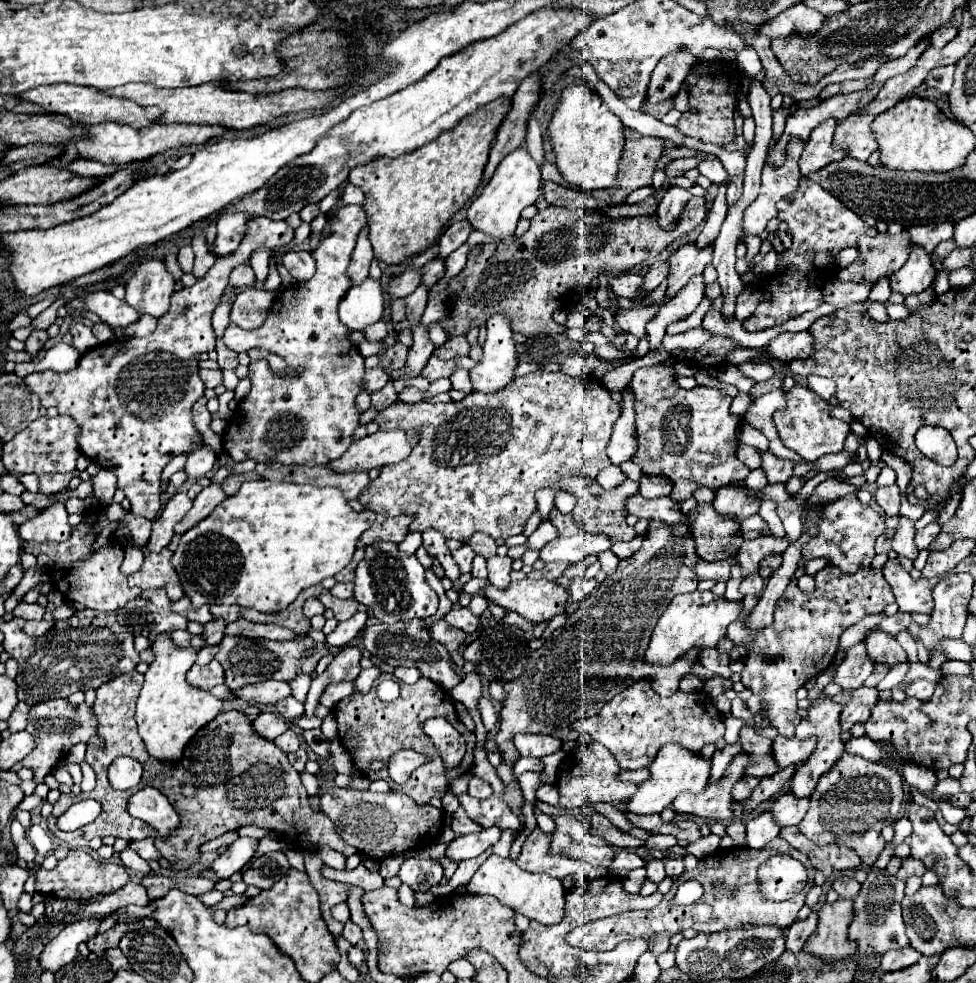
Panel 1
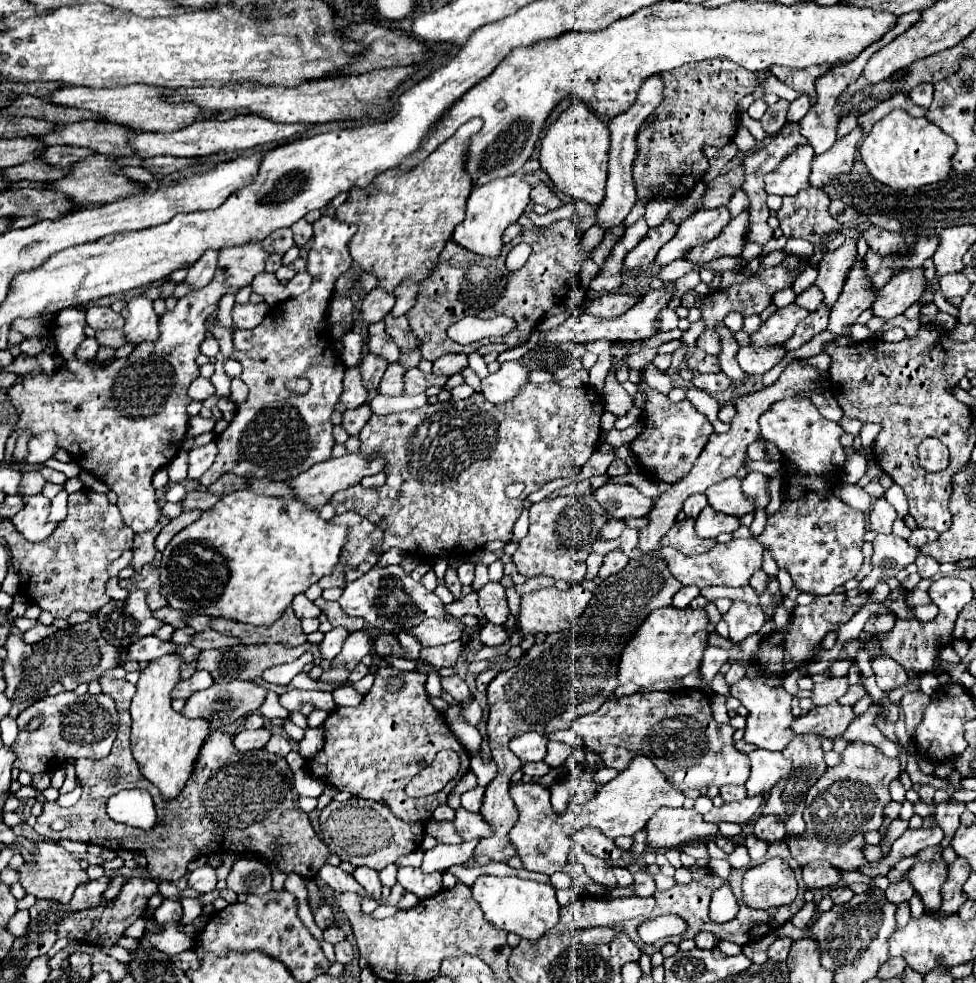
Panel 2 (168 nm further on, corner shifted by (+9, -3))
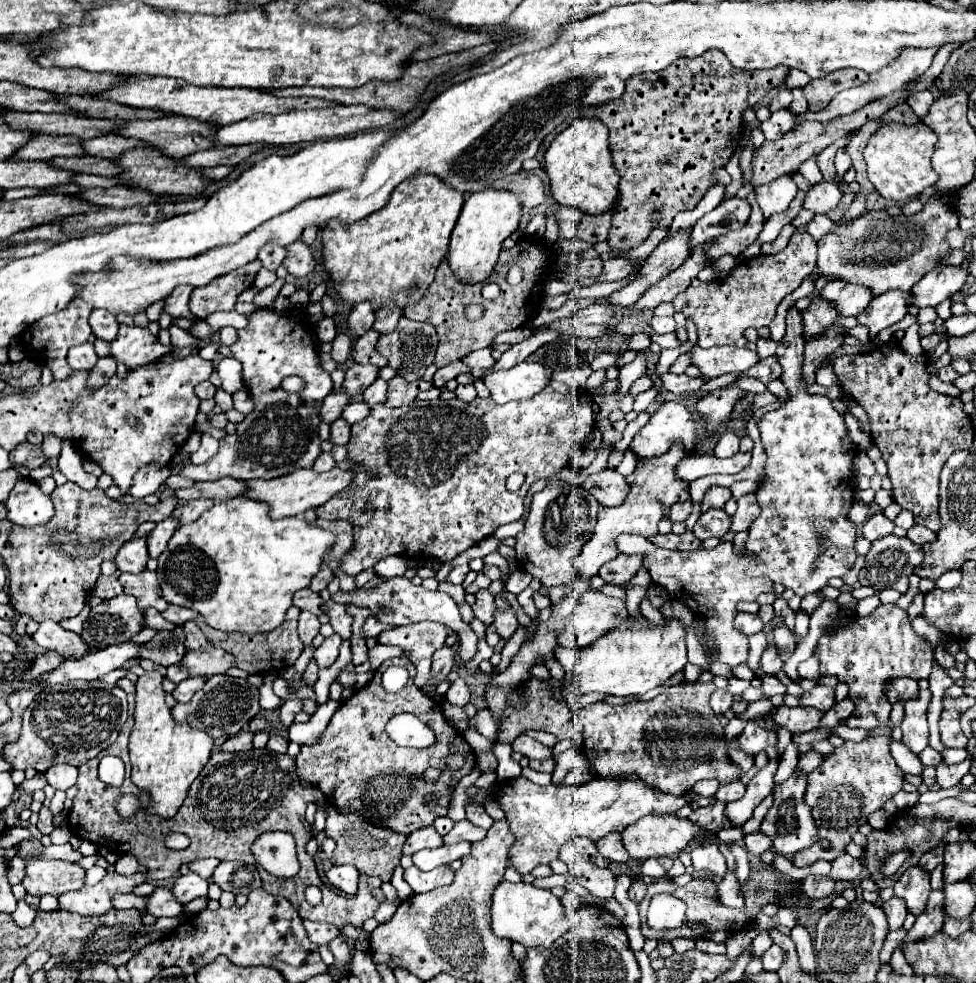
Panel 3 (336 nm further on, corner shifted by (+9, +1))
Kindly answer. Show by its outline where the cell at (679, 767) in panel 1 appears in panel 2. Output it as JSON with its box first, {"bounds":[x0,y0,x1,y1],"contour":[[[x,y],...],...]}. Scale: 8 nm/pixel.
{"bounds":[511,755,685,875],"contour":[[[637,755],[629,769],[621,771],[613,781],[601,785],[595,791],[595,797],[587,803],[571,801],[563,815],[557,815],[549,801],[549,789],[535,783],[521,783],[511,789],[513,801],[519,811],[519,821],[511,829],[513,845],[517,847],[517,855],[521,857],[527,871],[537,871],[545,875],[553,875],[561,871],[568,863],[571,851],[572,836],[585,827],[599,829],[603,835],[615,839],[619,835],[635,835],[643,829],[643,823],[659,809],[659,807],[683,807],[685,795],[677,791],[665,775],[653,765],[647,755]]]}

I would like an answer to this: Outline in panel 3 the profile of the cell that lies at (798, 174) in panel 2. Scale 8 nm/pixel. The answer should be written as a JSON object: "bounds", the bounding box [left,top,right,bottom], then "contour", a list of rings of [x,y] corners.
{"bounds":[755,173,797,217],"contour":[[[787,173],[771,183],[759,185],[755,189],[757,195],[757,203],[763,209],[765,217],[771,217],[773,213],[781,213],[789,207],[789,203],[793,201],[797,193],[797,185],[793,181],[793,173]]]}

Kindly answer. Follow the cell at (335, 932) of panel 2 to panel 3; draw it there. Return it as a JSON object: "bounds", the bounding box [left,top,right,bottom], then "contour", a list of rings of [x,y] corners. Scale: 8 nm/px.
{"bounds":[303,921,339,945],"contour":[[[303,921],[307,935],[313,943],[317,945],[327,945],[331,939],[335,939],[339,935],[339,929],[331,923],[315,923],[315,921]]]}

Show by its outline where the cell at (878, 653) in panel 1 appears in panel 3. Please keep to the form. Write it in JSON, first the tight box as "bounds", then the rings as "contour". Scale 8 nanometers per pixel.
{"bounds":[885,679,919,703],"contour":[[[893,679],[891,683],[885,683],[885,695],[889,699],[889,703],[897,703],[899,699],[903,701],[909,701],[909,699],[917,699],[919,697],[919,687],[917,687],[917,681],[913,679]]]}

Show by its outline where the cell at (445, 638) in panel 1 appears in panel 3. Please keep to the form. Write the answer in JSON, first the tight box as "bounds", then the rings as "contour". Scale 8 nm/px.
{"bounds":[431,647,455,683],"contour":[[[441,647],[439,651],[435,651],[433,667],[431,667],[433,679],[437,683],[443,681],[449,675],[449,671],[453,669],[453,665],[455,665],[455,647]]]}

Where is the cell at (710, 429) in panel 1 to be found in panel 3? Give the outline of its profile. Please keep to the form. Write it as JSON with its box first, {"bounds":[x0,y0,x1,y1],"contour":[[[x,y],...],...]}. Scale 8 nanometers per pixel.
{"bounds":[631,401,697,457],"contour":[[[667,401],[633,437],[631,449],[637,457],[659,457],[671,449],[671,443],[683,443],[695,451],[697,429],[691,411],[683,401]]]}

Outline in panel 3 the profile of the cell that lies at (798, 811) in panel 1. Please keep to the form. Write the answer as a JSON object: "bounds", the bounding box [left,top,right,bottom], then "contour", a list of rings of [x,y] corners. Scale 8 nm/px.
{"bounds":[745,831,771,855],"contour":[[[755,831],[755,833],[749,833],[745,835],[745,847],[753,853],[753,855],[761,855],[765,849],[769,849],[771,841],[767,839],[767,835],[761,835],[761,831]]]}

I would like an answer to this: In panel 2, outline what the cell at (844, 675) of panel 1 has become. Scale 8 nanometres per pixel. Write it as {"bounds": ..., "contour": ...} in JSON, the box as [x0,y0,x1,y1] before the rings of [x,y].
{"bounds":[811,677,847,707],"contour":[[[839,677],[839,679],[825,679],[825,683],[815,683],[811,689],[811,701],[815,707],[823,707],[829,705],[833,701],[837,701],[839,697],[843,697],[847,693],[847,677]]]}

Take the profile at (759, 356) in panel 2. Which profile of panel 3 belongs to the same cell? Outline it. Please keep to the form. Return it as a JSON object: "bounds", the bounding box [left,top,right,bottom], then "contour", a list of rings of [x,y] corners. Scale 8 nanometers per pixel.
{"bounds":[689,345,759,377],"contour":[[[695,345],[689,353],[693,359],[693,365],[697,365],[705,377],[719,377],[725,373],[743,373],[759,361],[757,351],[753,351],[749,347],[701,349]]]}

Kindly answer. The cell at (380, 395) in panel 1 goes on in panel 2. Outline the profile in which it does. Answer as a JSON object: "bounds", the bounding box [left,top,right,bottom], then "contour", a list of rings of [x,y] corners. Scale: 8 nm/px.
{"bounds":[343,403,371,435],"contour":[[[363,403],[361,407],[357,409],[351,409],[351,411],[345,411],[343,413],[343,427],[349,435],[359,435],[359,431],[363,429],[363,425],[367,423],[367,419],[371,417],[371,409],[367,403]]]}

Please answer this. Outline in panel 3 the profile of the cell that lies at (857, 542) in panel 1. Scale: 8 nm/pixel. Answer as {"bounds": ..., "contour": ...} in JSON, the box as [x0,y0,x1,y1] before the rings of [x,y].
{"bounds":[747,309,857,597],"contour":[[[789,309],[787,313],[787,333],[779,341],[777,357],[781,363],[783,383],[789,391],[791,401],[775,411],[769,411],[759,421],[763,449],[767,453],[767,475],[757,489],[757,501],[761,505],[761,515],[749,527],[747,549],[759,559],[759,565],[751,567],[751,575],[767,575],[773,583],[791,587],[799,597],[815,593],[827,585],[831,577],[843,577],[855,565],[855,539],[857,525],[849,519],[849,509],[855,499],[855,481],[851,479],[851,463],[855,457],[855,445],[851,443],[843,415],[837,413],[827,397],[807,395],[801,383],[801,363],[803,363],[803,325],[801,311]]]}

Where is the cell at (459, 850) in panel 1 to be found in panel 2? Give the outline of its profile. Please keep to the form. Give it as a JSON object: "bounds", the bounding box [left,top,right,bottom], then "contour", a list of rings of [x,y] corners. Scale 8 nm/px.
{"bounds":[421,839,477,873],"contour":[[[477,839],[461,843],[461,845],[435,845],[433,849],[425,851],[421,871],[423,873],[445,871],[445,869],[449,869],[453,865],[467,863],[473,857],[475,845],[477,845]]]}

